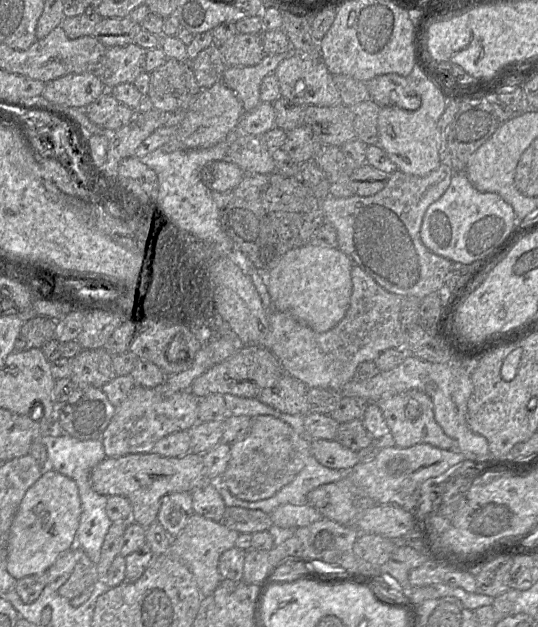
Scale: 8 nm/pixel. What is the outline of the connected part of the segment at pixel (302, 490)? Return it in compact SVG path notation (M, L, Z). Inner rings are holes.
M313 455L307 459L307 463L304 468L296 475L296 477L287 485L282 487L275 495L270 498L259 500L259 501L244 501L238 499L230 493L230 491L224 486L219 484L219 481L216 483L219 486L219 494L222 497L226 507L241 507L250 510L261 510L267 514L270 514L276 507L283 504L294 504L294 505L304 505L307 503L307 495L313 489L331 482L339 481L347 476L347 471L345 470L336 470L323 466L320 464Z

